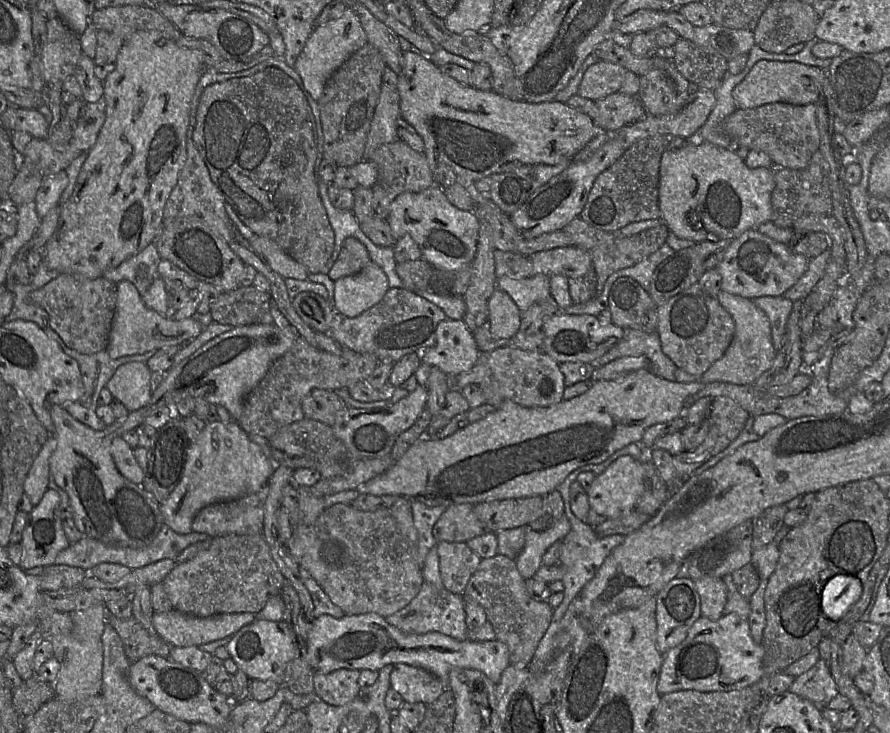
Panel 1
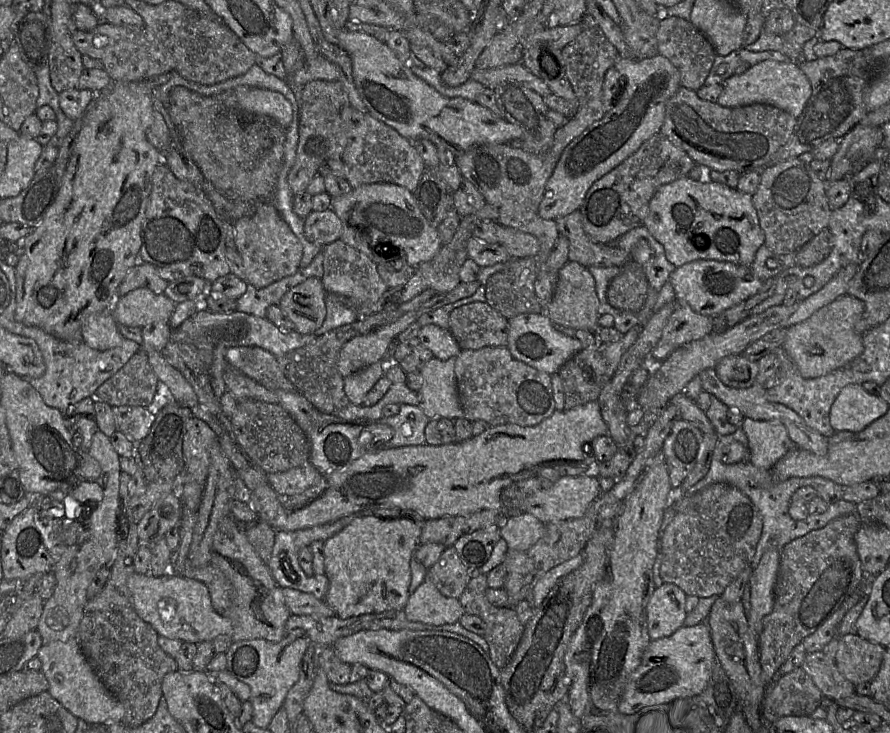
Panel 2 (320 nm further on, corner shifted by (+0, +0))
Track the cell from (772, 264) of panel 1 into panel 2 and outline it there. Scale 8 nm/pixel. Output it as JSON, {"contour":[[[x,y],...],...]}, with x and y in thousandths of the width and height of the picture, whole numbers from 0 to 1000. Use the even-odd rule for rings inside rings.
{"contour":[[[784,353],[760,364],[751,385],[757,396],[761,416],[774,416],[798,431],[848,401],[857,386],[846,374],[844,364],[800,353]]]}

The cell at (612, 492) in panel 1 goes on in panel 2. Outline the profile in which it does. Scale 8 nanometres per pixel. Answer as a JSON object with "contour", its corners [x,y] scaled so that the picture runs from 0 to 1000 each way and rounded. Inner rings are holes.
{"contour":[[[667,647],[629,649],[617,667],[607,667],[589,683],[589,698],[600,703],[609,714],[654,705],[663,688],[675,674],[675,655]]]}

